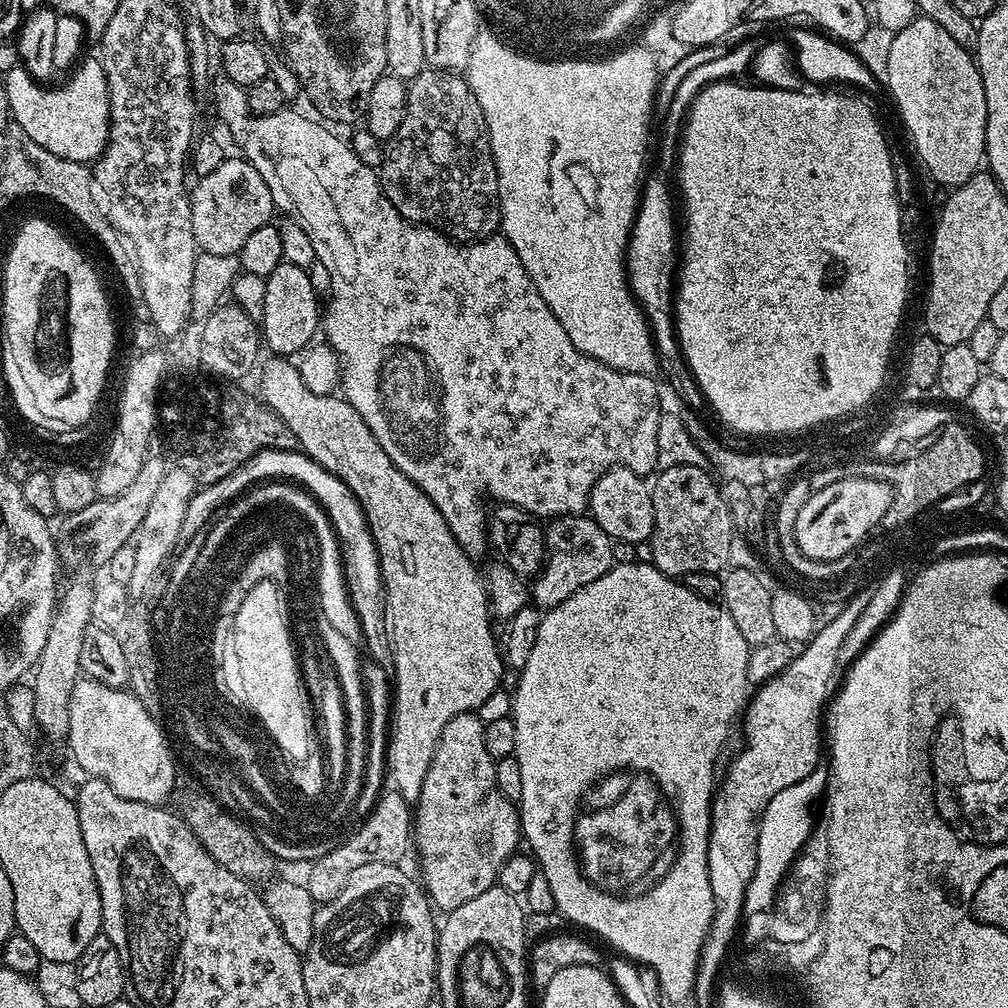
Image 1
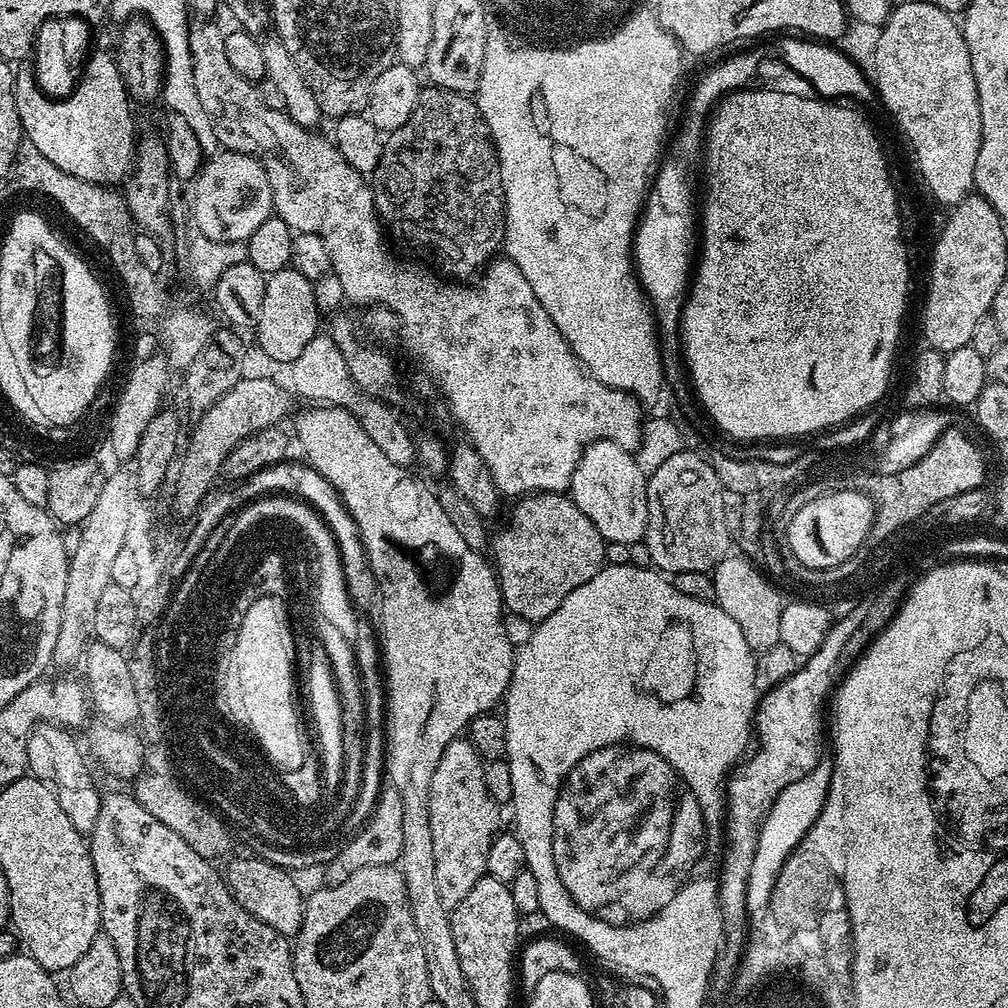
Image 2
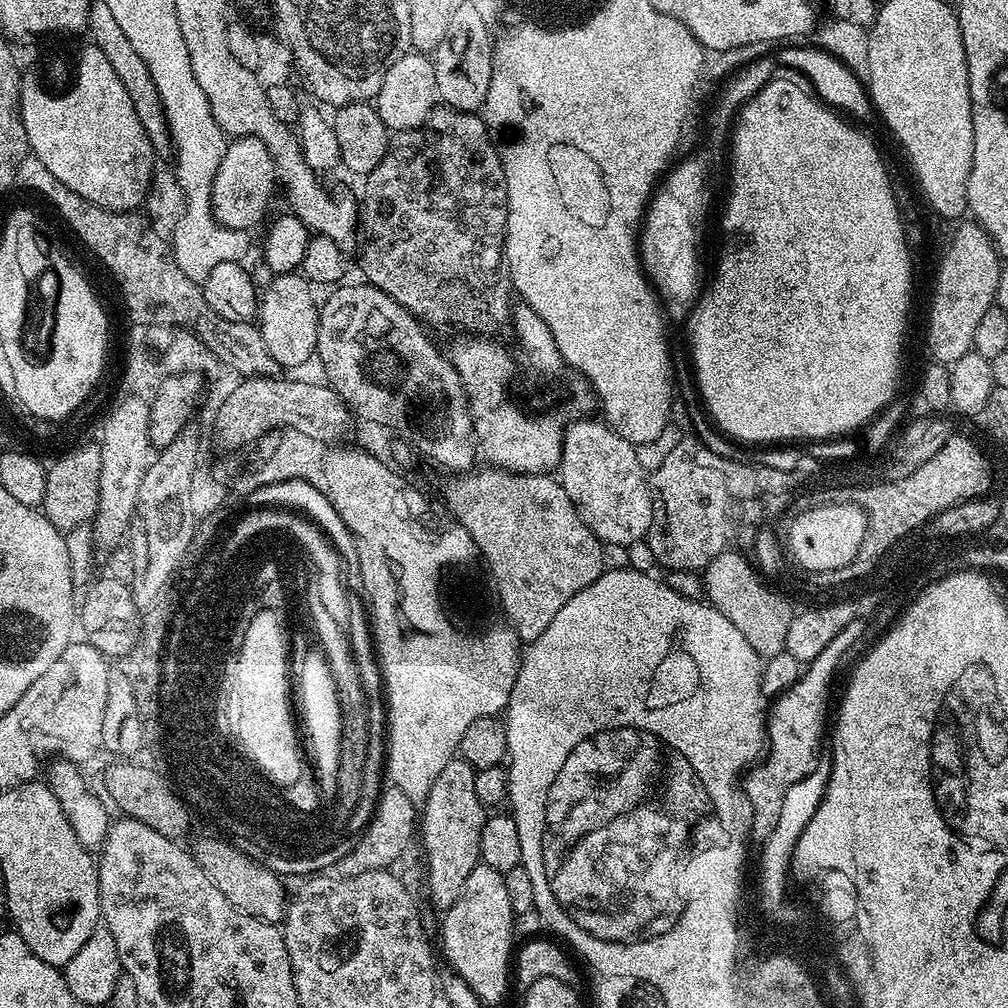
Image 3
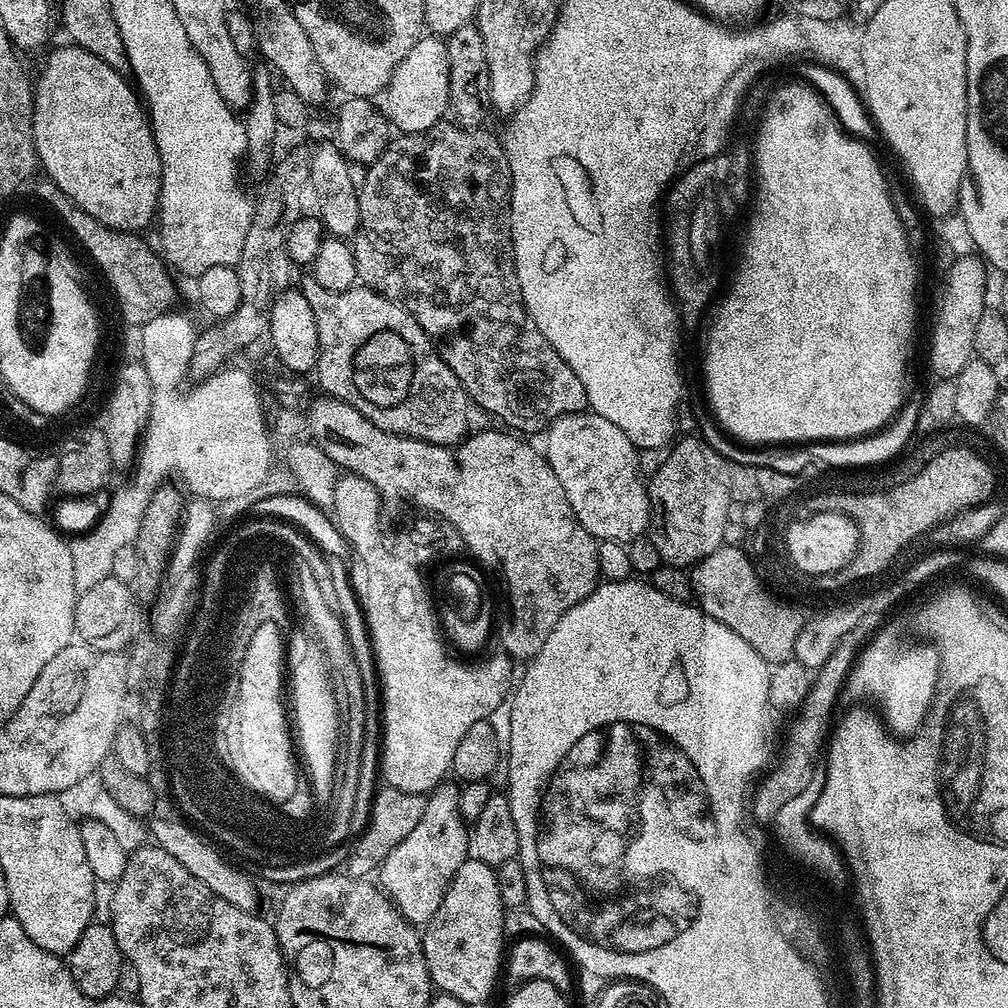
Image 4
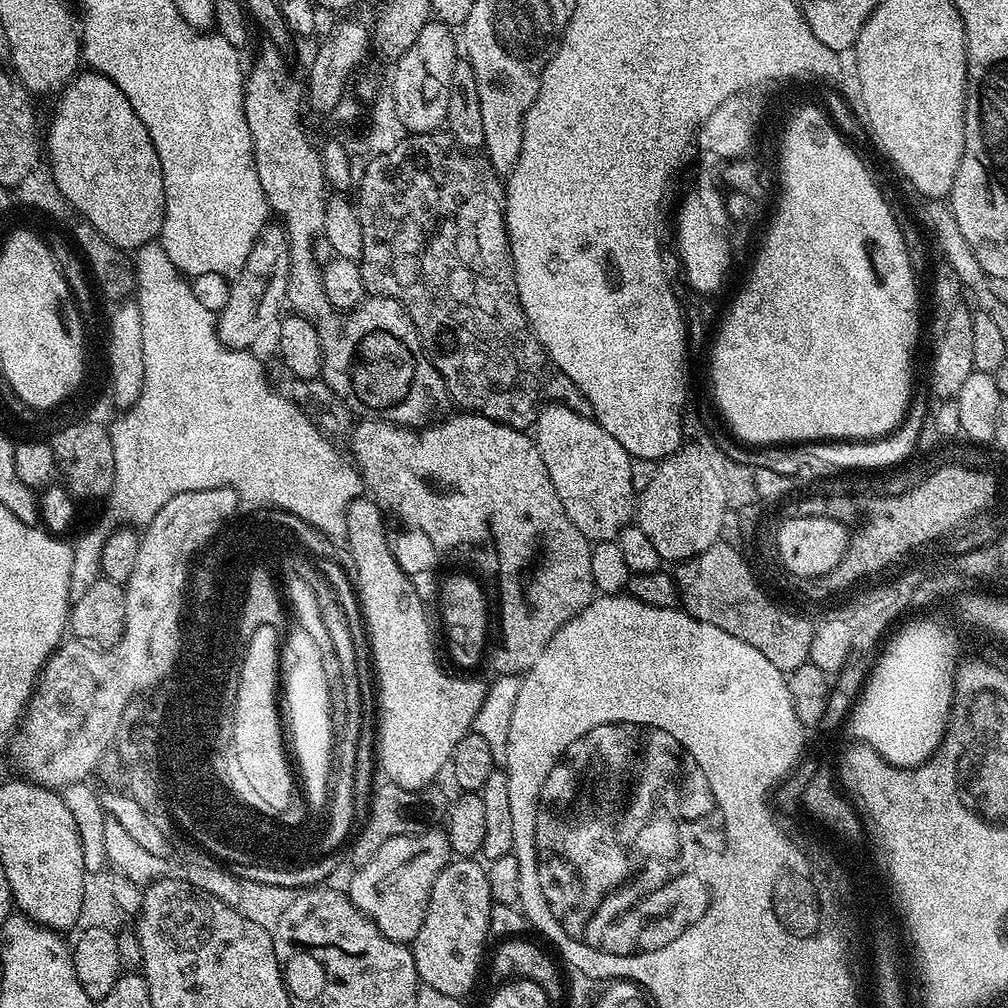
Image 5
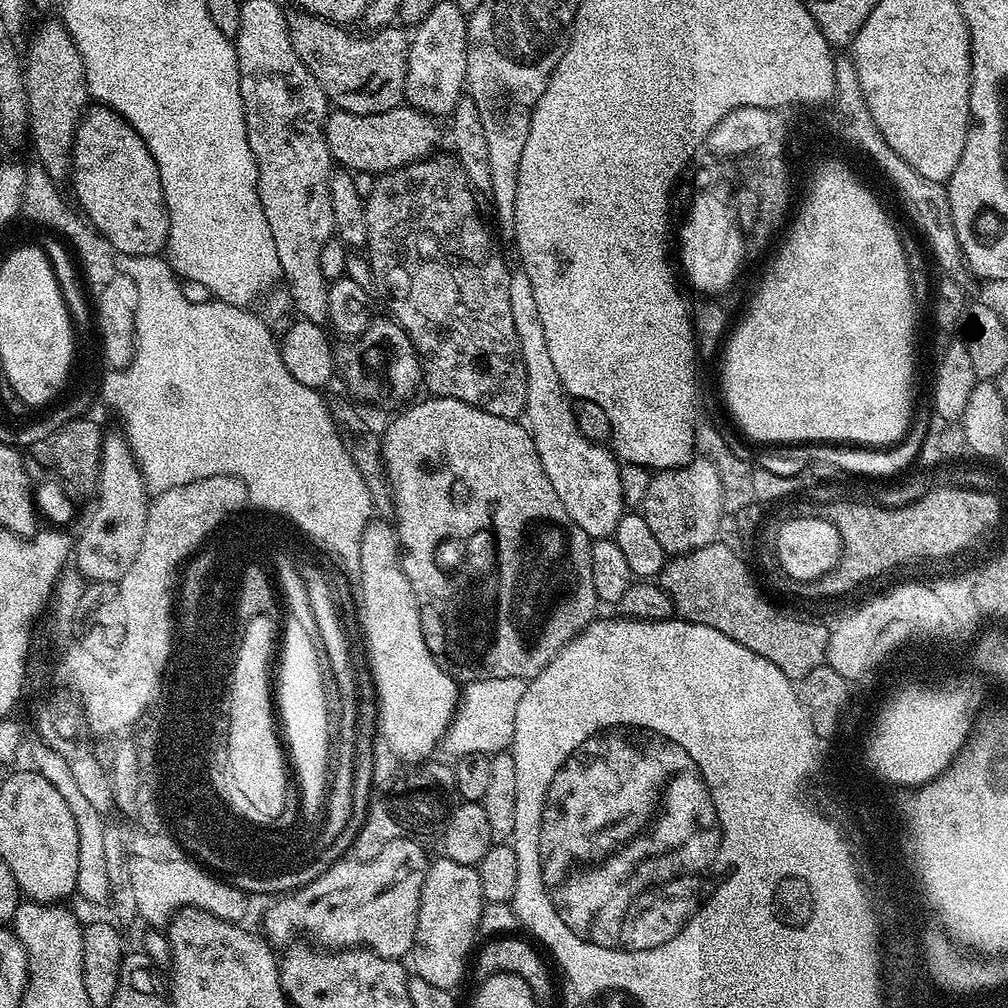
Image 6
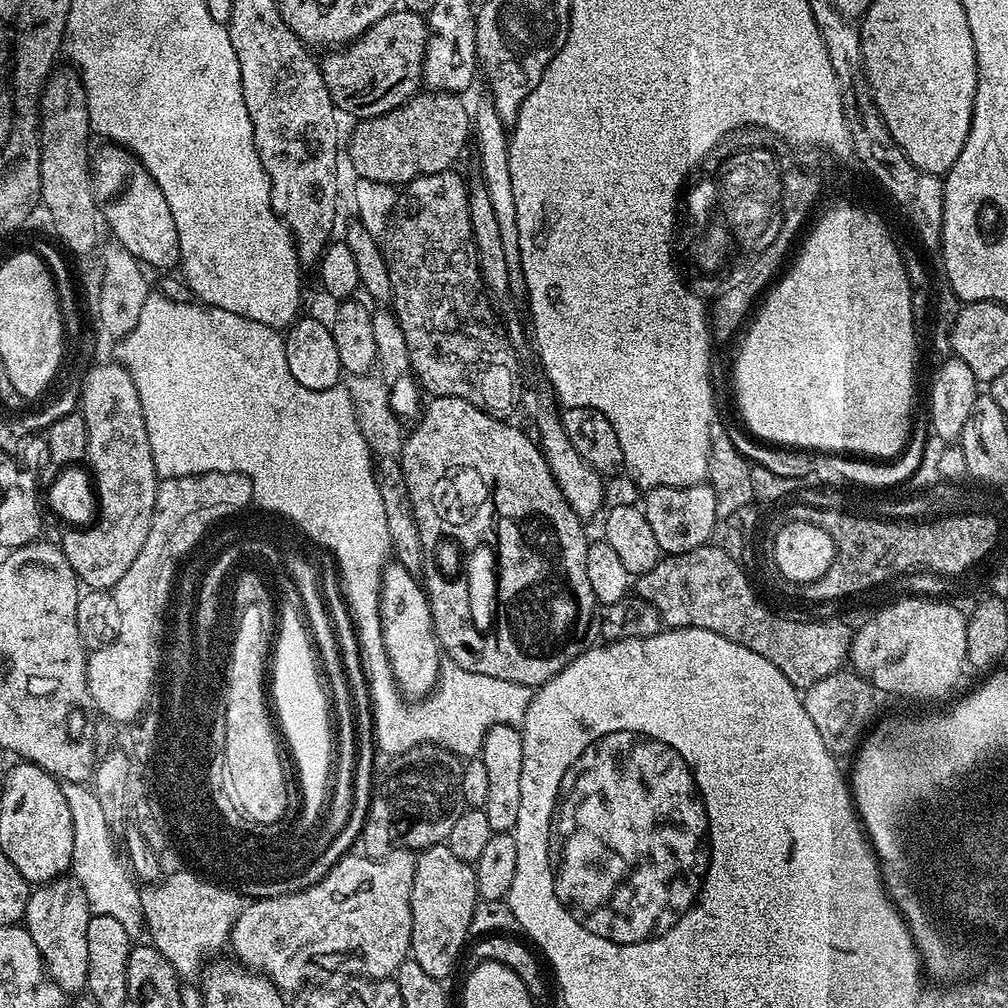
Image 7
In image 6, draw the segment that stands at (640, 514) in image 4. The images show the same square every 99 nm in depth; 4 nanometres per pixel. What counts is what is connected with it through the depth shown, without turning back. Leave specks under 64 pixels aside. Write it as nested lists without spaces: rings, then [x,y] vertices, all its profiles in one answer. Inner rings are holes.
[[[522,270],[513,271],[510,278],[510,314],[514,318],[520,353],[528,375],[526,406],[522,420],[532,436],[534,450],[538,450],[538,458],[542,458],[542,470],[546,470],[546,478],[550,478],[550,486],[554,486],[562,506],[566,506],[566,514],[574,518],[576,525],[587,536],[590,538],[611,537],[619,520],[626,513],[620,477],[622,464],[603,443],[586,438],[577,430],[570,397],[562,386],[562,378],[558,378],[558,370],[554,370],[554,362],[550,362],[550,350],[546,350],[546,330],[542,330],[542,314],[538,314],[538,305],[534,299],[534,286],[530,286],[530,278]]]

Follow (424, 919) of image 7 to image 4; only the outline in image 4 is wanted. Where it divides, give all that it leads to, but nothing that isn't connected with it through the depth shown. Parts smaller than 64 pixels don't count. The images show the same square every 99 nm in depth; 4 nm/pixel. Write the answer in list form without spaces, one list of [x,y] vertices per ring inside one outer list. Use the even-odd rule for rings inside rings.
[[[475,858],[464,860],[442,898],[442,906],[422,928],[428,973],[443,995],[476,1006],[495,990],[506,956],[504,910],[502,898],[498,898],[496,868]]]

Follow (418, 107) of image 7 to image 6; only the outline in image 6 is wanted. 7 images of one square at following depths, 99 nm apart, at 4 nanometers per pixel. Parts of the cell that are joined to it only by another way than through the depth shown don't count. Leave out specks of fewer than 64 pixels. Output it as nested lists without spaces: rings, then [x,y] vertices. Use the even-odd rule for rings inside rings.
[[[411,106],[365,116],[332,110],[324,121],[324,137],[333,161],[341,169],[383,174],[433,155],[440,144],[440,128],[436,124],[439,123],[433,117]]]

